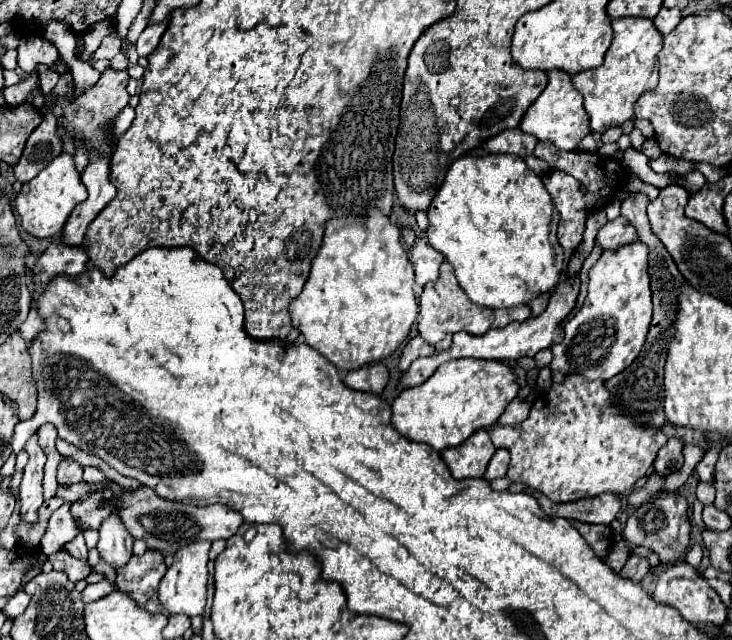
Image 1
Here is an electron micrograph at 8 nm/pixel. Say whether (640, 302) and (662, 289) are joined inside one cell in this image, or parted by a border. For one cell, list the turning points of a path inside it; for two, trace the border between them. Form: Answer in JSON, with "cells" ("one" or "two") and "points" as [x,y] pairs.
{"cells":"two","points":[[637,357],[641,352],[642,346],[645,344],[653,314],[652,291],[648,274],[648,247],[639,240]]}

